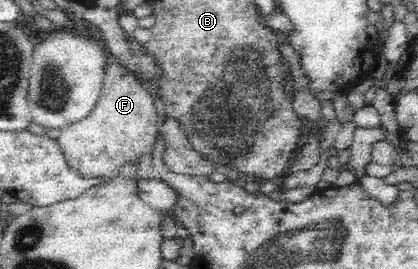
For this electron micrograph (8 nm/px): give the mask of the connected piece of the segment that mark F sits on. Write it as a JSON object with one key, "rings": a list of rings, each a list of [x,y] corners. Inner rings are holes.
{"rings":[[[112,62],[106,68],[103,87],[98,103],[92,112],[82,120],[72,122],[68,126],[60,127],[60,138],[57,142],[72,169],[75,169],[82,177],[88,179],[103,179],[117,173],[126,162],[138,163],[141,167],[146,166],[152,158],[153,145],[159,134],[158,114],[152,94],[140,85],[127,68]]]}

